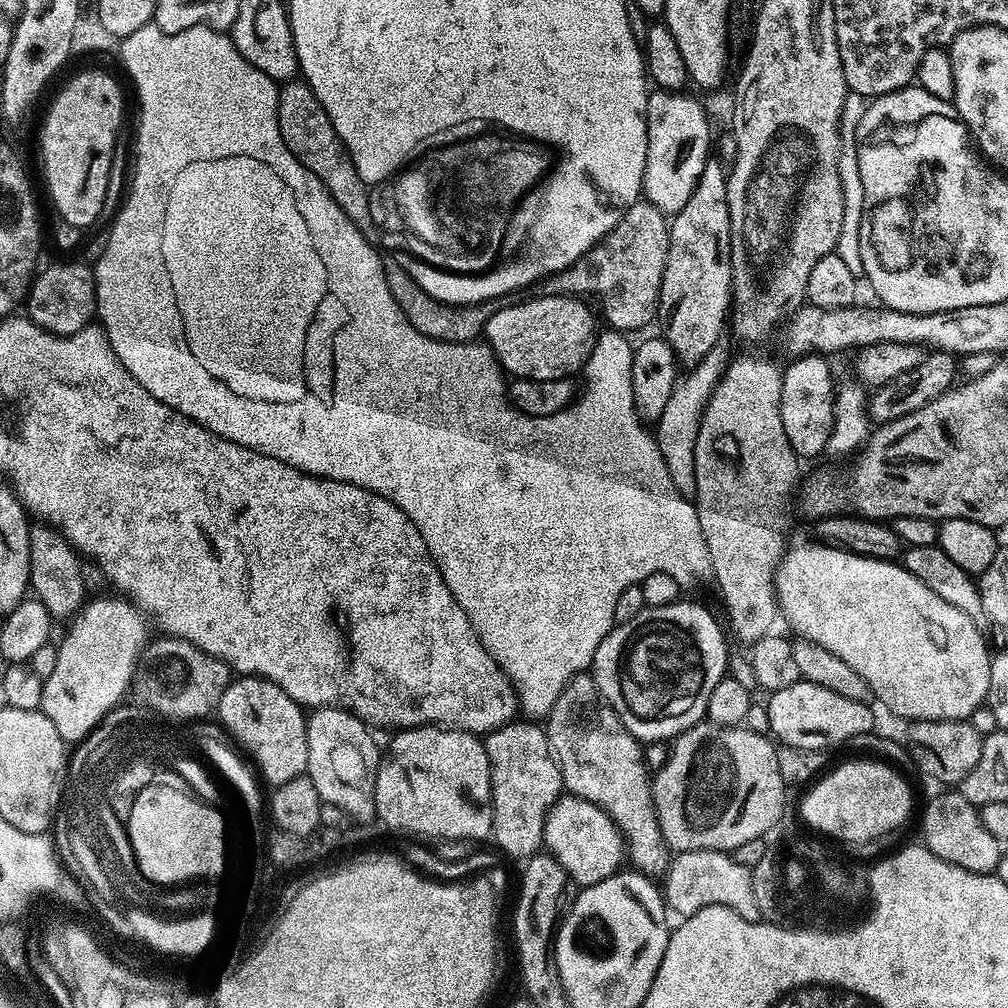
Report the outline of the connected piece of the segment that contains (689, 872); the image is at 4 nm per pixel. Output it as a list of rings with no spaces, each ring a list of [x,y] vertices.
[[[678,852],[671,857],[667,872],[663,873],[662,895],[667,907],[677,912],[677,917],[693,916],[698,914],[706,906],[726,906],[734,910],[742,918],[759,921],[761,919],[758,910],[758,901],[754,898],[754,886],[752,885],[752,869],[746,866],[738,866],[731,854],[726,852]]]

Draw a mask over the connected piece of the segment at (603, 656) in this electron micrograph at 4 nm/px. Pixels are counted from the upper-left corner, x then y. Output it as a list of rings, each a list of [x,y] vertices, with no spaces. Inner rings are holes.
[[[684,598],[670,606],[658,606],[657,608],[645,606],[642,614],[638,614],[638,618],[630,618],[630,622],[625,624],[616,624],[612,631],[606,634],[606,638],[602,638],[602,642],[592,659],[590,675],[595,680],[600,695],[608,701],[608,706],[615,710],[618,718],[626,726],[626,730],[630,730],[630,734],[635,736],[637,740],[641,742],[668,742],[677,736],[681,736],[687,728],[692,728],[705,719],[710,696],[720,680],[723,680],[726,676],[728,670],[729,641],[727,639],[724,640],[725,629],[722,627],[722,624],[721,628],[719,622],[702,605],[691,604],[687,598]]]

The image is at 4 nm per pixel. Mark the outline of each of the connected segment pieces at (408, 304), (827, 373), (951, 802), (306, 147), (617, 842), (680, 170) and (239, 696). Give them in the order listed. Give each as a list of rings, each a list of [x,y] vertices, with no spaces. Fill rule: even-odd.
[[[389,259],[385,263],[384,273],[386,274],[386,286],[390,286],[390,294],[394,294],[394,302],[398,302],[398,306],[402,306],[402,314],[406,314],[406,318],[410,318],[410,326],[414,326],[414,330],[418,330],[430,338],[442,342],[467,344],[475,341],[483,333],[489,318],[492,317],[494,308],[488,302],[447,304],[430,298],[430,294],[426,294],[426,290],[422,290],[422,286],[418,286],[418,282],[414,282],[414,278],[410,278],[410,274],[404,266],[399,265],[394,259]]]
[[[823,355],[801,356],[791,361],[792,365],[783,369],[780,417],[782,430],[796,452],[797,457],[816,456],[827,449],[828,439],[834,426],[834,414],[838,407],[838,396],[832,393],[832,372]]]
[[[944,790],[924,808],[924,817],[920,820],[920,828],[924,831],[923,847],[929,848],[942,862],[950,862],[954,866],[962,866],[962,870],[970,870],[974,874],[987,876],[995,873],[1002,855],[1002,844],[982,826],[982,818],[977,805],[971,804],[959,790]]]
[[[293,78],[279,85],[278,98],[278,126],[282,134],[282,142],[286,142],[286,150],[310,170],[326,186],[326,190],[342,206],[342,214],[350,218],[362,230],[373,227],[370,214],[369,185],[358,178],[358,170],[348,153],[348,147],[338,138],[326,110],[322,110],[322,102],[310,90],[310,86],[303,79]]]
[[[571,794],[561,795],[552,805],[544,823],[543,847],[566,870],[569,881],[576,886],[597,884],[621,871],[626,860],[624,838],[616,824],[594,802]]]
[[[652,90],[648,93],[648,145],[643,195],[649,204],[665,214],[675,214],[690,202],[690,194],[694,194],[698,187],[698,178],[710,158],[708,147],[714,144],[703,103],[684,94],[680,90]]]
[[[240,676],[229,683],[218,709],[219,723],[256,759],[259,775],[279,786],[305,775],[308,770],[306,712],[286,690],[258,676]],[[260,767],[260,770],[259,768]]]

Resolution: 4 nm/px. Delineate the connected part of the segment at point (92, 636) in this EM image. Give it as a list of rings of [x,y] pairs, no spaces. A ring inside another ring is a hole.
[[[96,598],[85,603],[71,621],[68,633],[64,636],[63,644],[57,647],[58,663],[54,665],[54,674],[44,677],[42,702],[39,711],[46,714],[54,722],[54,730],[58,730],[65,745],[76,746],[95,730],[97,724],[113,708],[124,699],[124,691],[129,691],[132,683],[132,672],[136,668],[136,660],[144,651],[146,635],[144,636],[145,617],[127,599],[108,600]]]

